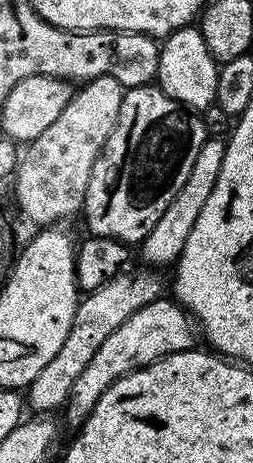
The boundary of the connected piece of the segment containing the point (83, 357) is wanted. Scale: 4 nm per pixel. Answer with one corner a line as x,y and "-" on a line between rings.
123,271
119,275
115,275
115,279
111,279
107,283
103,283
103,287
99,287
95,291
84,294
78,300
77,310
75,311
75,319
71,331
67,331
67,339
63,342
63,347
59,347
59,352
55,354
55,359
51,359
51,363
47,363
47,367
43,367
43,371
39,371
39,375
27,387
27,405
33,408
41,415
49,415
54,411
60,410
62,406
68,402
71,395
71,387
75,387
75,379
79,379
83,367
87,367
87,363
91,363
91,358
95,356
95,351
99,351
99,346
106,341
107,335
111,335
111,331
115,331
115,327
119,327
122,323
127,323
127,319
131,319
131,315
135,311
139,311
143,306
150,305
158,297
162,296
161,281
156,277
156,272
145,271
149,273
129,273

